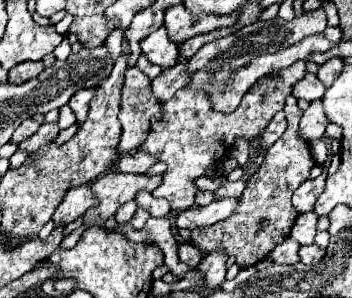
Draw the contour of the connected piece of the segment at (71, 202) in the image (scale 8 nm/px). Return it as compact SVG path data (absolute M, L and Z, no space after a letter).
M90 184L70 188L70 192L64 196L62 204L56 208L52 220L54 220L54 224L70 224L92 206L96 206L96 196L92 194Z

